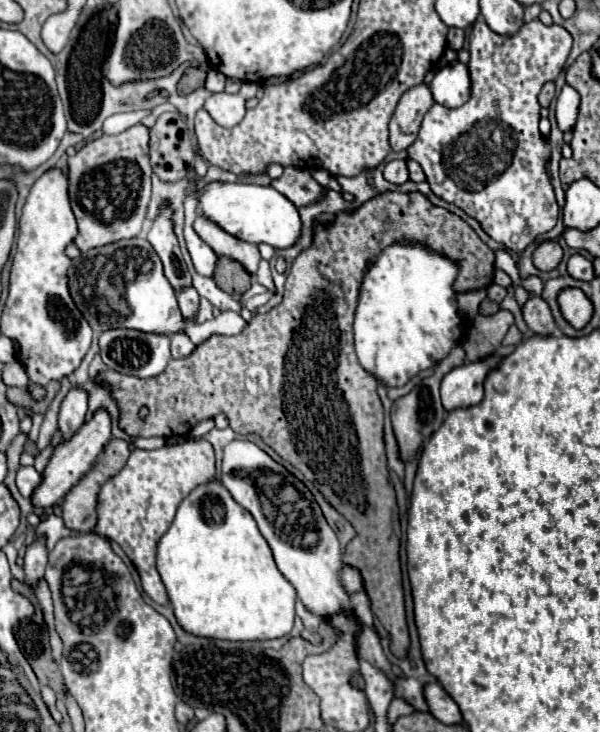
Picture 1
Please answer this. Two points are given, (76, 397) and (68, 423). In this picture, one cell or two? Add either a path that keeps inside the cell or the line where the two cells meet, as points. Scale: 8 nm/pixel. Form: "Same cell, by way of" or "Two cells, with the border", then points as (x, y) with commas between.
Same cell, by way of (66, 410)

